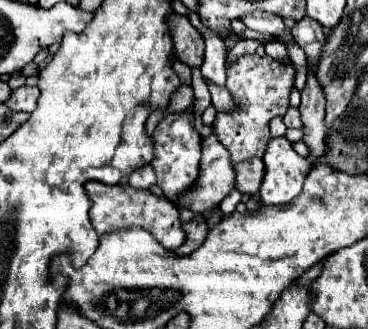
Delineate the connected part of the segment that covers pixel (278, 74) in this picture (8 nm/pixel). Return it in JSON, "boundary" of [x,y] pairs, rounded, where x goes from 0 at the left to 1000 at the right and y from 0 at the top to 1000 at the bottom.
{"boundary":[[[660,167],[628,204],[617,204],[617,271],[644,307],[644,337],[617,350],[590,350],[579,374],[579,398],[590,422],[628,465],[628,489],[649,495],[682,477],[715,477],[731,410],[731,368],[747,350],[774,350],[785,325],[785,283],[802,246],[802,210],[791,191],[769,198],[731,167]]]}

